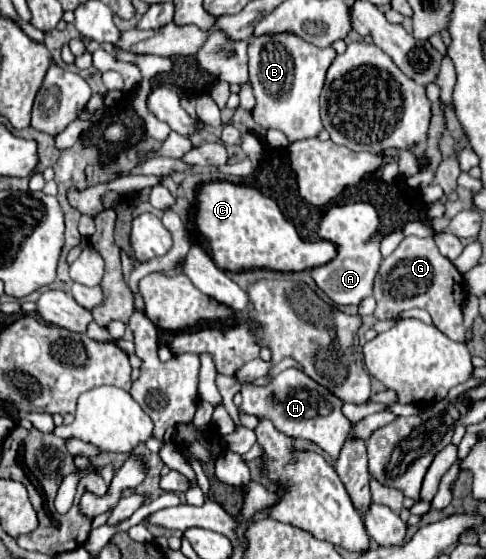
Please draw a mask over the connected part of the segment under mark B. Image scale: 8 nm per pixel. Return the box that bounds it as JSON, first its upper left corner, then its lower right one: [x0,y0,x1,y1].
[248,33,336,143]

